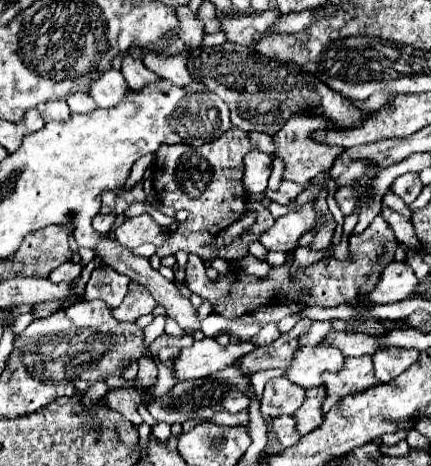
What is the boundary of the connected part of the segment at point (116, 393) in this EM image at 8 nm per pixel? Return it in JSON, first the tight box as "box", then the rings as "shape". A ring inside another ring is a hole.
{"box":[105,389,145,425],"shape":[[[113,389],[105,395],[105,401],[109,403],[109,407],[113,411],[121,413],[127,421],[131,421],[133,425],[139,425],[143,419],[137,413],[137,407],[145,405],[145,399],[141,399],[141,397],[145,397],[145,395],[143,393],[139,395],[139,391],[137,393],[123,393],[123,389]]]}

